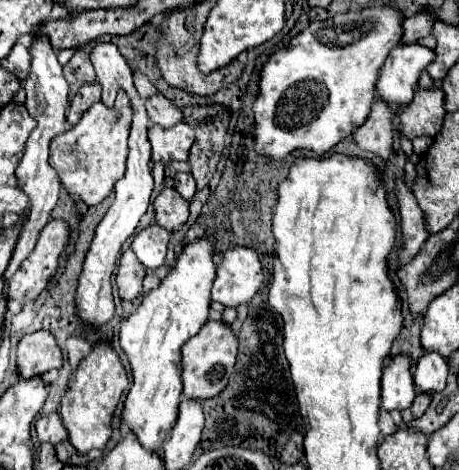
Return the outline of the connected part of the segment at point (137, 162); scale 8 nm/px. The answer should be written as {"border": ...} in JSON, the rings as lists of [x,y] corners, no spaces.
{"border":[[[143,105],[143,109],[133,109],[133,111],[135,111],[135,115],[133,115],[133,125],[131,125],[131,135],[129,135],[127,171],[115,183],[115,201],[95,229],[95,237],[93,237],[91,249],[85,257],[83,273],[79,277],[79,287],[77,287],[77,293],[75,293],[79,323],[87,325],[91,329],[109,323],[115,315],[115,301],[113,301],[113,295],[111,295],[111,273],[115,269],[115,259],[121,253],[123,243],[135,233],[141,217],[147,213],[151,191],[153,191],[153,177],[149,173],[151,145],[147,141],[149,115],[145,111],[145,105]]]}

